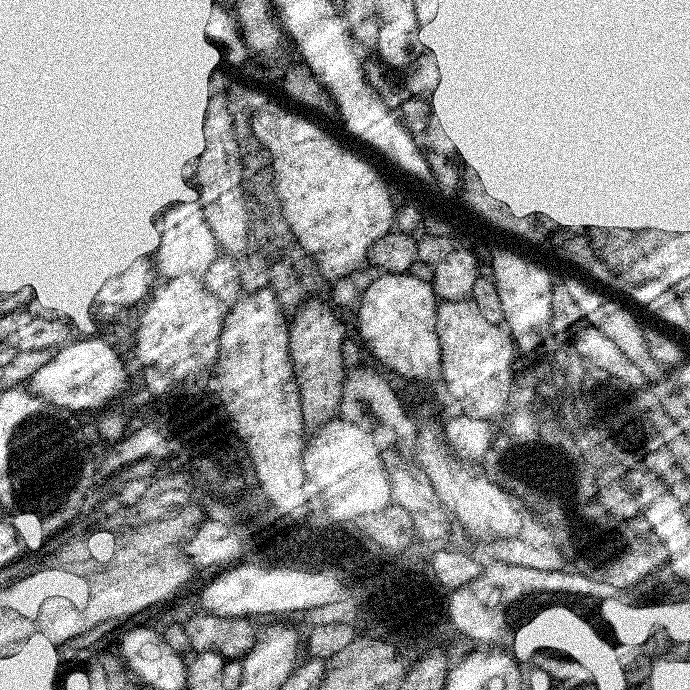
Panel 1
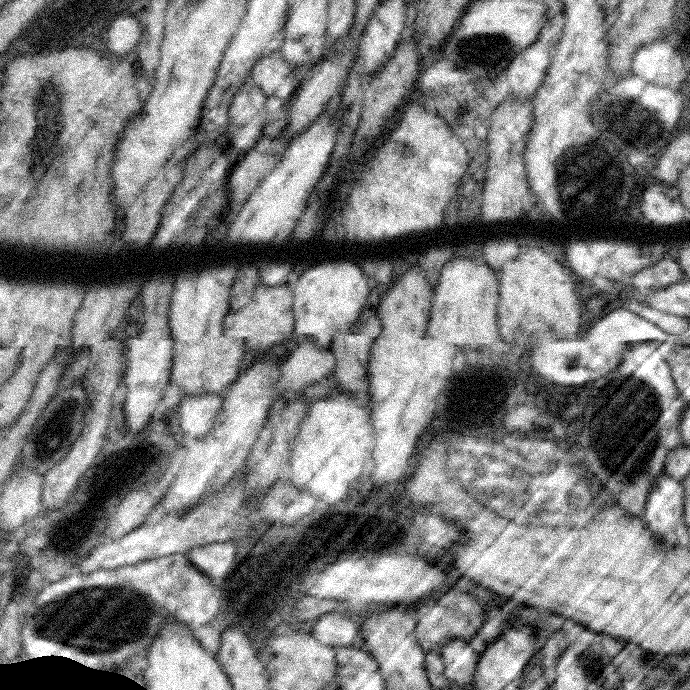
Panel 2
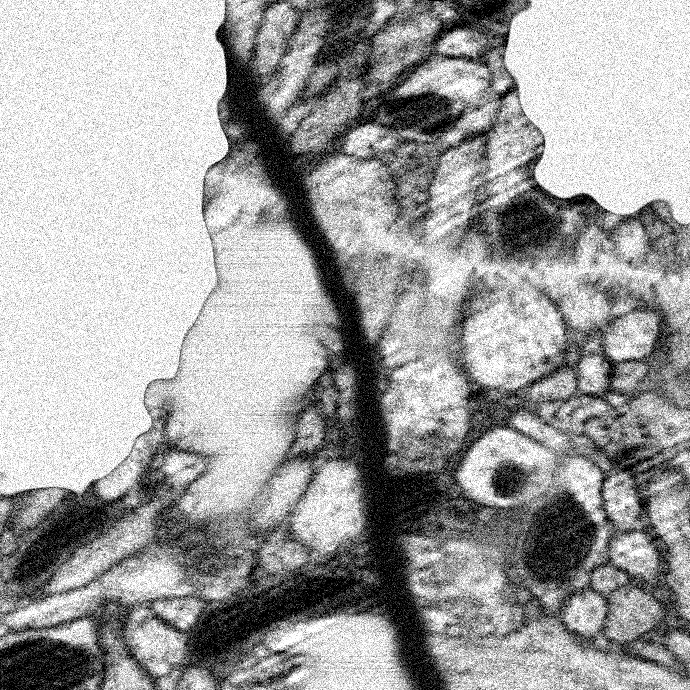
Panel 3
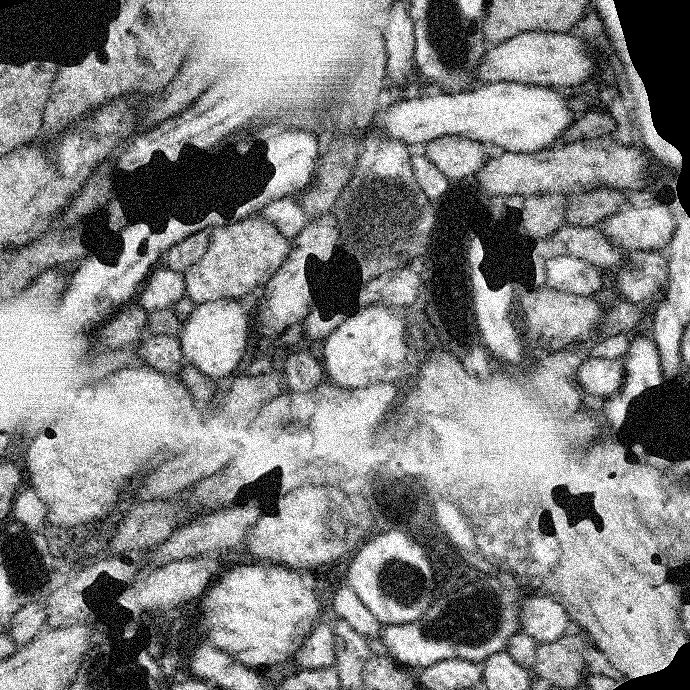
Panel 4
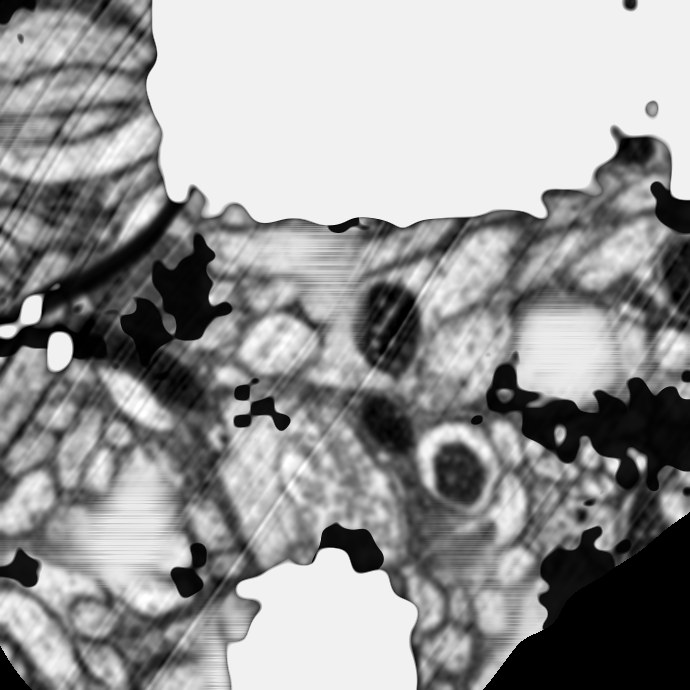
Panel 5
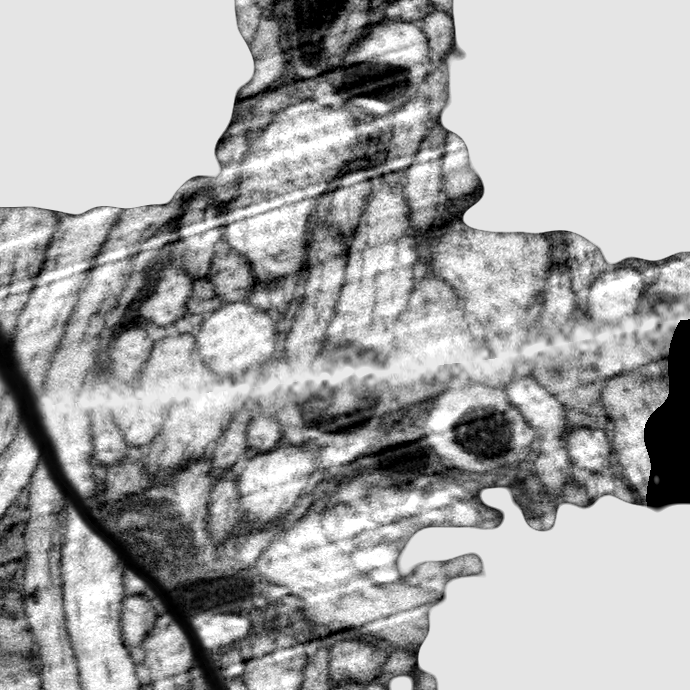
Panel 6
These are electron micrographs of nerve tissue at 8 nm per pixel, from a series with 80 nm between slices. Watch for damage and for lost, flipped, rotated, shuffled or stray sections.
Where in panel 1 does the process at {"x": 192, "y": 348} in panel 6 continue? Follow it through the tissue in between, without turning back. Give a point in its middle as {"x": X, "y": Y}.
{"x": 477, "y": 359}

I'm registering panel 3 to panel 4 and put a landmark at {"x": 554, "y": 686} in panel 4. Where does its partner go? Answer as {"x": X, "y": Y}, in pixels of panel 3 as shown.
{"x": 650, "y": 591}

